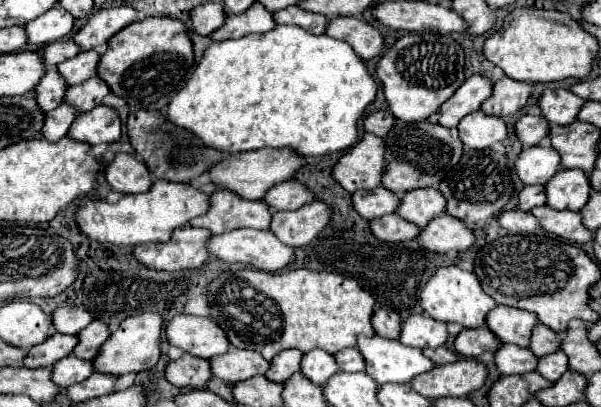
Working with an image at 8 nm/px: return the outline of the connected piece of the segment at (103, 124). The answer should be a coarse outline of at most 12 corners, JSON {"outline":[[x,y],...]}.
{"outline":[[97,106],[79,114],[67,136],[85,144],[121,138],[115,110]]}

